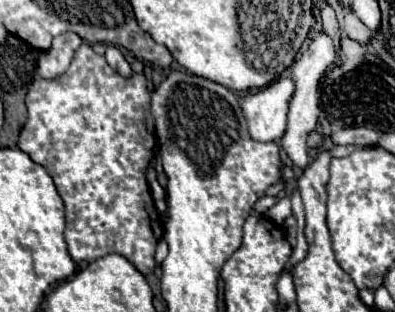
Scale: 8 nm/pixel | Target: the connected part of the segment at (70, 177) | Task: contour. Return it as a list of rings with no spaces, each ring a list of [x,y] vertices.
[[[83,43],[69,65],[69,69],[55,77],[35,77],[27,99],[29,117],[21,129],[19,149],[25,151],[35,163],[47,169],[55,187],[65,203],[65,241],[75,261],[93,263],[109,253],[127,257],[143,275],[155,269],[155,247],[163,235],[163,225],[157,219],[153,197],[145,179],[149,161],[155,147],[155,119],[149,109],[147,79],[143,73],[121,77],[103,55],[95,53],[91,45]]]

